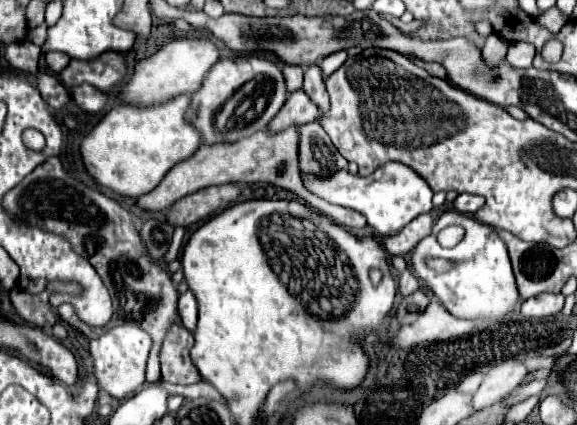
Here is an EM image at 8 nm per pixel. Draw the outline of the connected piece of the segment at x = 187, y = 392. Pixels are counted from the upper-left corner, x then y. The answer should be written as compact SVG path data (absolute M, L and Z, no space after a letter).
M165 381L157 382L159 386L165 388L170 395L179 394L185 398L201 398L201 396L209 396L213 400L221 400L221 396L217 394L217 390L213 390L213 386L209 386L209 382L197 382L191 386L174 385Z

